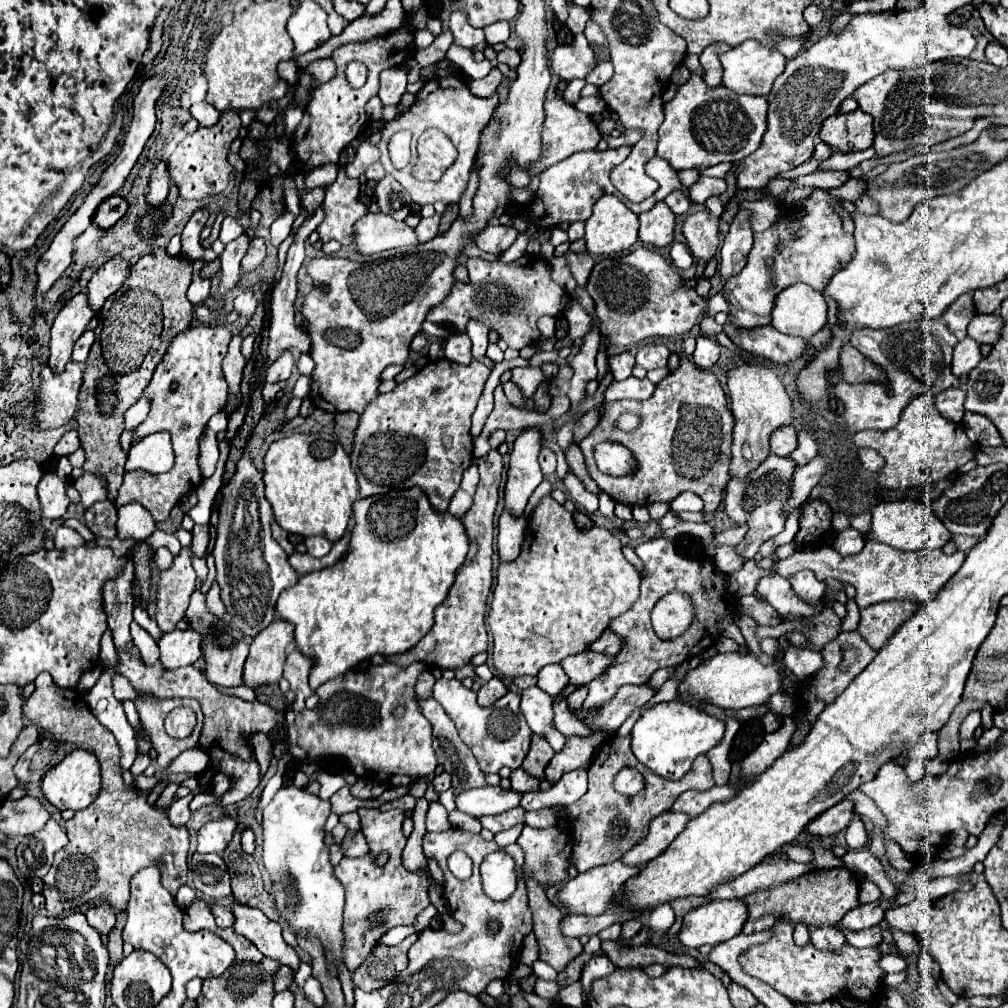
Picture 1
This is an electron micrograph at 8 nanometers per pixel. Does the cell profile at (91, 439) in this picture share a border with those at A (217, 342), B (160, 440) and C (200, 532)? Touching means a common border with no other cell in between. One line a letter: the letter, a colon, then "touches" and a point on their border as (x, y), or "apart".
A: touches (119, 486)
B: touches (125, 462)
C: apart

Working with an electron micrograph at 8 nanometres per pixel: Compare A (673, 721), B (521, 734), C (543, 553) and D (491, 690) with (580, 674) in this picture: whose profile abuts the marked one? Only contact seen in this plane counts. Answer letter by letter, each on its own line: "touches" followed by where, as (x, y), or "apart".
A: apart
B: apart
C: touches (573, 653)
D: apart

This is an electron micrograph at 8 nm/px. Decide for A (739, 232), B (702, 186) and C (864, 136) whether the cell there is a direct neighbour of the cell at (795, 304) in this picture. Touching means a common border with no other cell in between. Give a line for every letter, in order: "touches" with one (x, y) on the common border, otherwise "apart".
A: apart
B: apart
C: apart

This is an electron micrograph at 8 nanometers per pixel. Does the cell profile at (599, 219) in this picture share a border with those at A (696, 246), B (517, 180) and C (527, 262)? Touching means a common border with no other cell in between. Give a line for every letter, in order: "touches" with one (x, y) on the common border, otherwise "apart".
A: apart
B: apart
C: apart

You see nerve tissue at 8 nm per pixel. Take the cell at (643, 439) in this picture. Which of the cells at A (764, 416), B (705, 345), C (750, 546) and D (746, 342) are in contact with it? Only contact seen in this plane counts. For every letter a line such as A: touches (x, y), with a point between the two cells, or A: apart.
A: touches (732, 431)
B: touches (698, 365)
C: touches (725, 484)
D: apart

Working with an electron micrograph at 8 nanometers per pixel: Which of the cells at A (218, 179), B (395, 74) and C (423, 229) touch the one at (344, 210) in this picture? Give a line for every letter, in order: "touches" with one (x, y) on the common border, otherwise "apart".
A: apart
B: apart
C: apart

